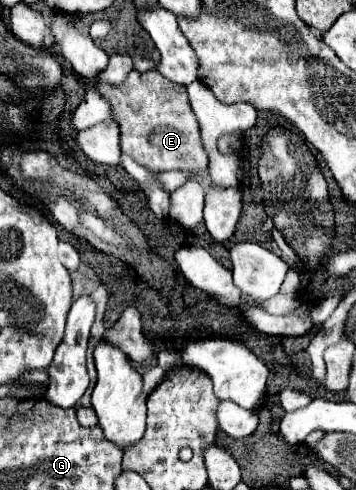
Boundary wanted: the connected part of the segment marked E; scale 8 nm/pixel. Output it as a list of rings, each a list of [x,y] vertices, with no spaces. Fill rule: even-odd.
[[[131,71],[123,83],[111,85],[97,81],[95,89],[111,105],[113,119],[121,127],[121,149],[143,167],[157,171],[199,171],[207,165],[207,153],[201,145],[199,123],[191,111],[187,89],[171,83],[157,71]]]

